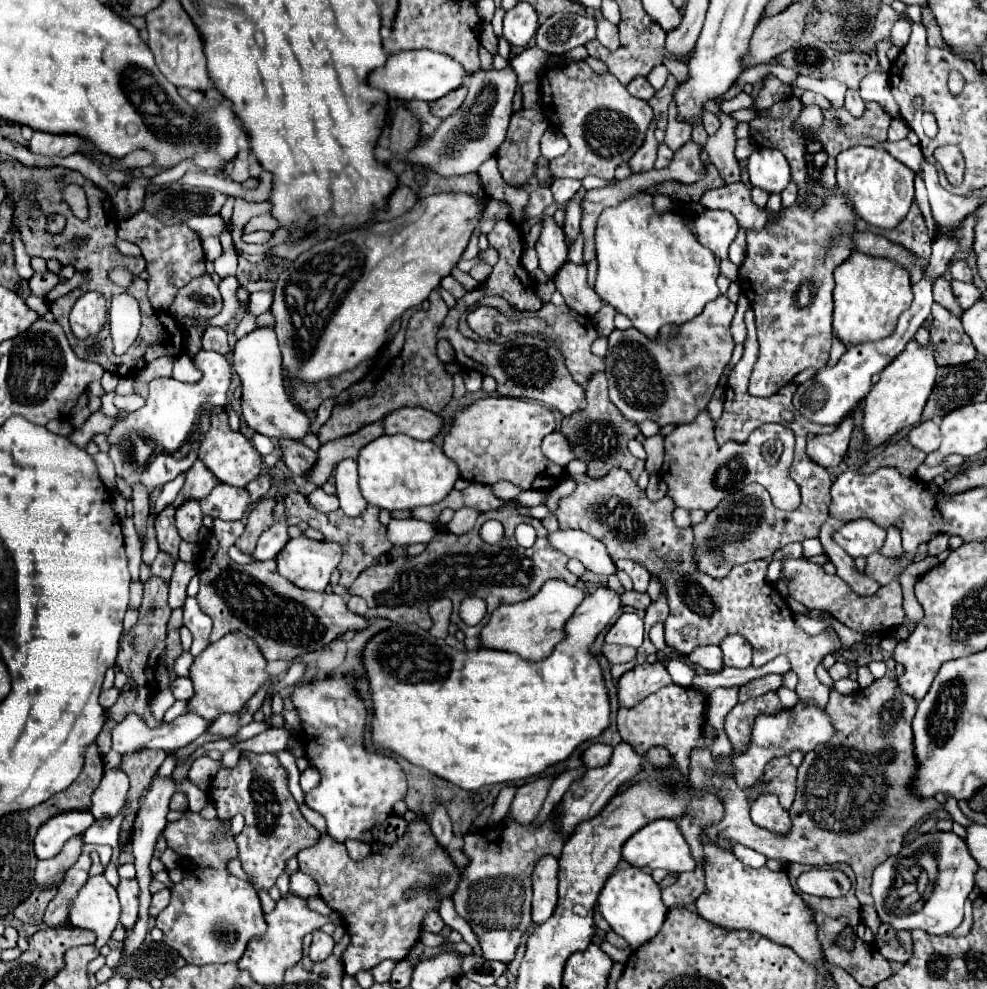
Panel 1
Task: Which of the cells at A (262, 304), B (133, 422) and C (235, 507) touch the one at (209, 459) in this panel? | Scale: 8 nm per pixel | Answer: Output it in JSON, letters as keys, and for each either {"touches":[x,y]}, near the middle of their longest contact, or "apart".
{"A":"apart","B":{"touches":[208,428]},"C":{"touches":[233,485]}}

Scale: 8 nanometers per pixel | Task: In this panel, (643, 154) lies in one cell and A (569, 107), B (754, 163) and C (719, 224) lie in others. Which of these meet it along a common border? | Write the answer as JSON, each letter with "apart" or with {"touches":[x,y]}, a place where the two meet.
{"A":{"touches":[642,143]},"B":"apart","C":"apart"}

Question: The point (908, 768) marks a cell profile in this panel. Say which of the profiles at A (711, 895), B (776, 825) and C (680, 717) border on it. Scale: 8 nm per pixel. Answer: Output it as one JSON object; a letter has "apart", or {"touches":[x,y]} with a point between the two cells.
{"A":{"touches":[716,842]},"B":{"touches":[769,830]},"C":{"touches":[706,709]}}

